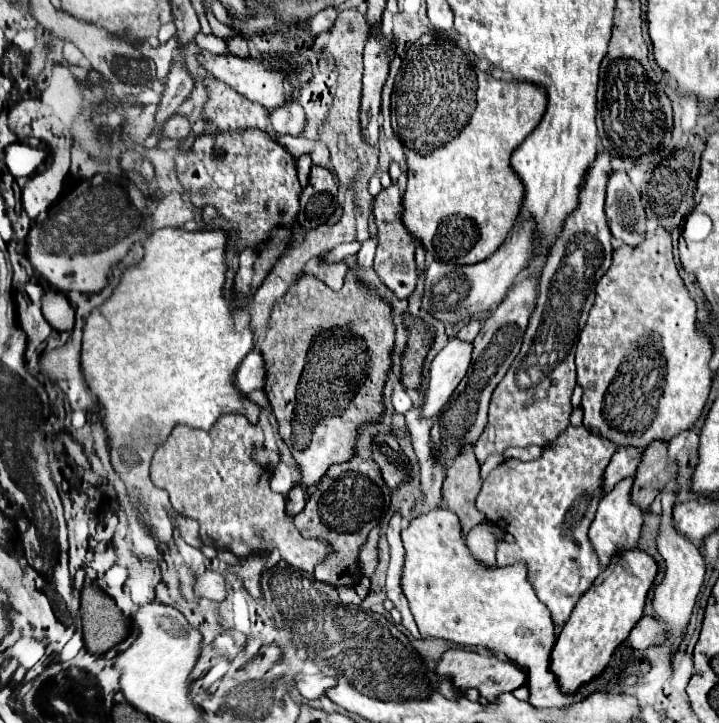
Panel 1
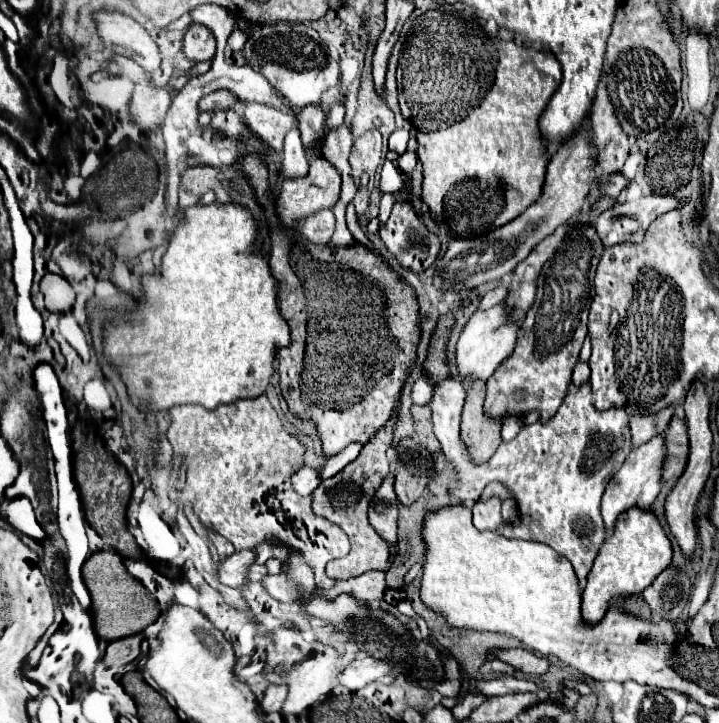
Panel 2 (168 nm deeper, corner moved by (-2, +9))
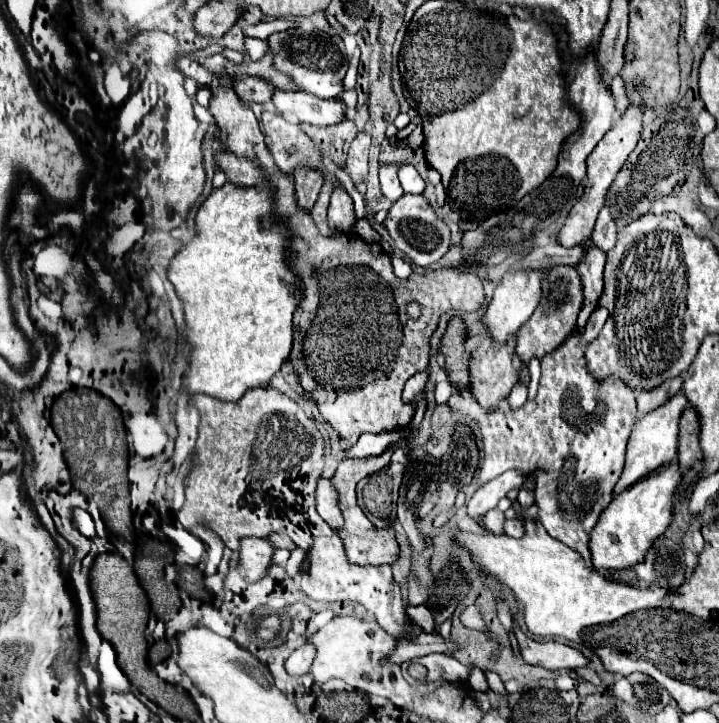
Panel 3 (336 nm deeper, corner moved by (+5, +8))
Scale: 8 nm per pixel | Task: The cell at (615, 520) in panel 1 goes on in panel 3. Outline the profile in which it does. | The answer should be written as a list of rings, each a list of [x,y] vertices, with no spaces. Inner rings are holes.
[[[679,393],[679,395],[671,397],[659,409],[655,409],[649,415],[637,419],[637,423],[633,427],[633,433],[629,437],[627,455],[625,455],[625,467],[623,467],[623,473],[621,473],[619,481],[613,487],[613,495],[619,495],[621,491],[631,487],[639,479],[651,475],[653,471],[657,471],[657,469],[661,469],[661,467],[665,467],[665,465],[669,465],[669,463],[673,463],[677,459],[677,433],[679,433],[677,421],[679,421],[679,415],[681,415],[681,411],[685,407],[687,407],[687,399],[683,399],[683,395]]]

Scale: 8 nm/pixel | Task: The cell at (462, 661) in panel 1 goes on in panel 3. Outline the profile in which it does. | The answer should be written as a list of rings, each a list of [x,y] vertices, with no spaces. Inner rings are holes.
[[[517,631],[517,637],[523,637],[519,639],[519,649],[523,661],[529,665],[537,665],[547,671],[569,671],[587,665],[587,659],[571,645],[559,641],[533,641],[521,631]]]

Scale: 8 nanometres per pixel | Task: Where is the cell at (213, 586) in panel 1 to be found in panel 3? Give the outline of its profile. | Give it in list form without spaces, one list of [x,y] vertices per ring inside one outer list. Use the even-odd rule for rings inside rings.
[[[257,537],[241,539],[239,567],[243,579],[247,583],[259,581],[265,575],[267,567],[271,565],[271,555],[273,555],[273,547],[269,539],[257,539]]]

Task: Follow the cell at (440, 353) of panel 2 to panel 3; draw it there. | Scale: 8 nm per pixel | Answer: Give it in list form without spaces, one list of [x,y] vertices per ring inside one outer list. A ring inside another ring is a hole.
[[[459,317],[449,319],[439,347],[439,353],[445,359],[445,371],[449,375],[449,381],[459,389],[469,387],[469,355],[463,349],[465,331],[465,323]]]

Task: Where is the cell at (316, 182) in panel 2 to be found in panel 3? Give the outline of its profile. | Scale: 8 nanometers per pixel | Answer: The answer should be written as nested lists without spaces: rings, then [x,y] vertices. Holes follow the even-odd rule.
[[[337,185],[331,195],[329,203],[329,227],[335,231],[349,231],[355,221],[355,211],[353,211],[353,199],[345,191],[345,187]]]

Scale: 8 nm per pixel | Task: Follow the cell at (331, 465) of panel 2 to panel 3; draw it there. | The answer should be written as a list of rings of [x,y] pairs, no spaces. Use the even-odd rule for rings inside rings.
[[[395,431],[395,433],[379,433],[379,435],[361,435],[357,445],[353,445],[351,449],[345,451],[345,459],[347,457],[367,457],[367,455],[377,455],[381,451],[387,449],[389,441],[399,441],[403,433]]]

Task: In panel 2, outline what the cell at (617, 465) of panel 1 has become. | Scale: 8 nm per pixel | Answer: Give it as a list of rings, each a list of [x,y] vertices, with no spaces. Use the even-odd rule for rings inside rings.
[[[666,406],[666,410],[660,410],[660,414],[636,414],[630,418],[632,428],[632,446],[640,446],[642,442],[648,442],[652,436],[666,430],[670,424],[670,418],[674,414],[674,406]]]

